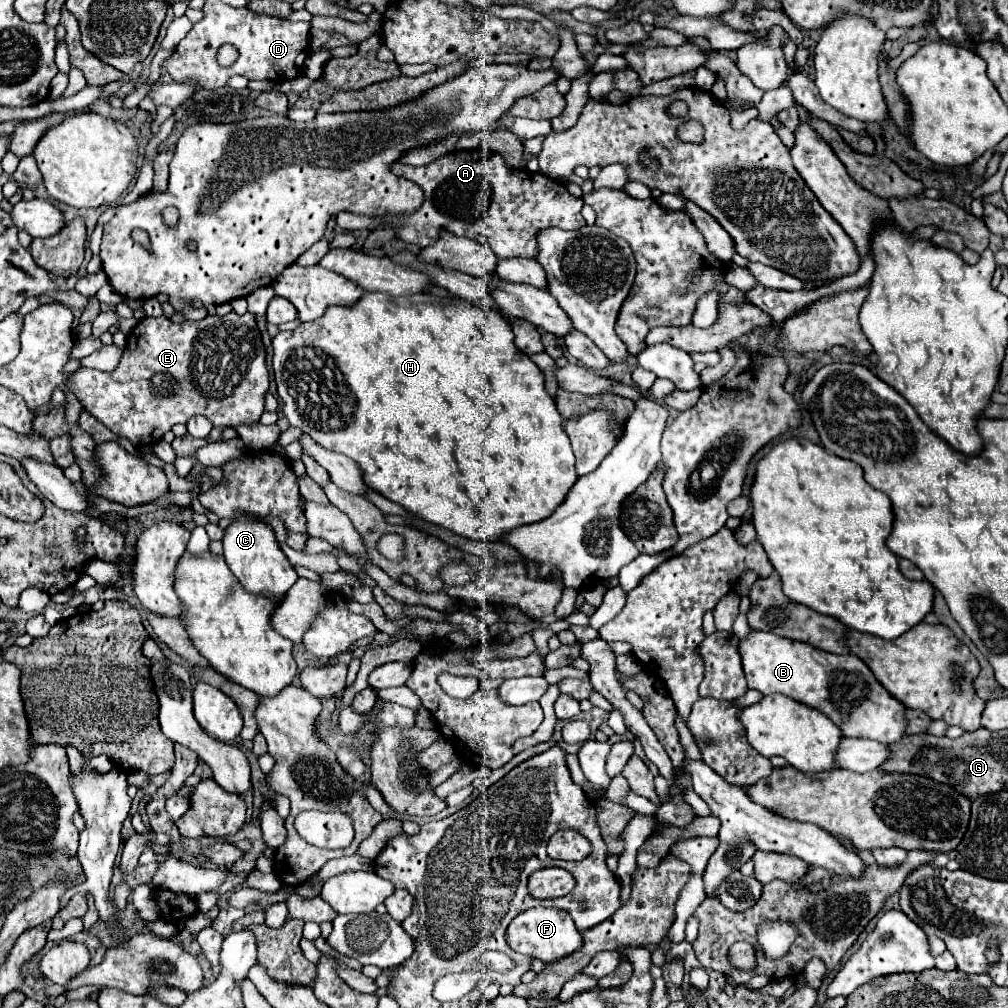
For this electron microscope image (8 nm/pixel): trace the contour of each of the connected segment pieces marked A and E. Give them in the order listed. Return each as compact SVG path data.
M483 149L453 151L423 167L395 163L391 165L391 171L411 179L425 193L425 201L417 213L409 217L387 217L387 225L395 229L397 239L419 245L421 249L433 245L443 231L449 231L457 237L487 243L499 259L533 259L537 255L535 235L539 229L579 229L585 225L585 219L581 217L581 197L571 195L563 183L541 173L531 175L531 171L525 169L515 169L513 173L513 169L505 165L505 159L495 151L491 151L491 155Z
M233 311L203 321L173 323L167 317L143 317L127 335L127 347L117 369L97 371L79 369L71 375L67 387L83 401L97 421L111 429L117 437L129 439L135 447L155 445L173 425L187 423L195 415L207 417L215 427L237 427L259 423L263 415L263 399L269 389L269 373L265 367L265 347L251 313L235 315Z

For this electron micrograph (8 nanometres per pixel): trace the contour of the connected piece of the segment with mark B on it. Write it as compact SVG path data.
M753 631L747 639L739 641L743 671L751 689L763 695L781 693L807 707L825 713L845 737L873 739L891 745L905 737L907 707L887 693L869 667L853 653L833 655L811 645L789 641L765 631Z

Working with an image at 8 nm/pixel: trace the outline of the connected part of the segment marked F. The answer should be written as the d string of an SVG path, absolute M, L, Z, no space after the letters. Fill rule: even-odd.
M535 907L535 909L519 913L511 921L511 925L507 927L505 939L507 939L507 943L513 951L533 955L533 957L537 957L545 963L559 961L561 957L581 949L581 945L583 945L581 933L575 929L573 919L569 917L569 913L559 911L559 909L545 909L545 907Z

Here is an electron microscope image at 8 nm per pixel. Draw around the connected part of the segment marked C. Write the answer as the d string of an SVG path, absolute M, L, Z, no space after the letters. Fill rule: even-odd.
M241 515L233 519L233 523L225 529L223 535L223 551L229 569L243 583L245 589L251 589L251 593L281 597L299 579L293 565L287 561L285 553L279 547L273 527L253 515Z

